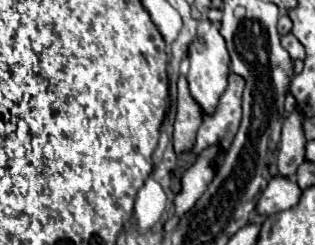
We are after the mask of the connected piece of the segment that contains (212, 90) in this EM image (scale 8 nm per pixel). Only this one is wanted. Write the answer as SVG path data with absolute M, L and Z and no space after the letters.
M210 31L206 37L196 39L190 47L190 71L188 85L198 105L212 113L220 95L226 89L230 55L220 31Z

